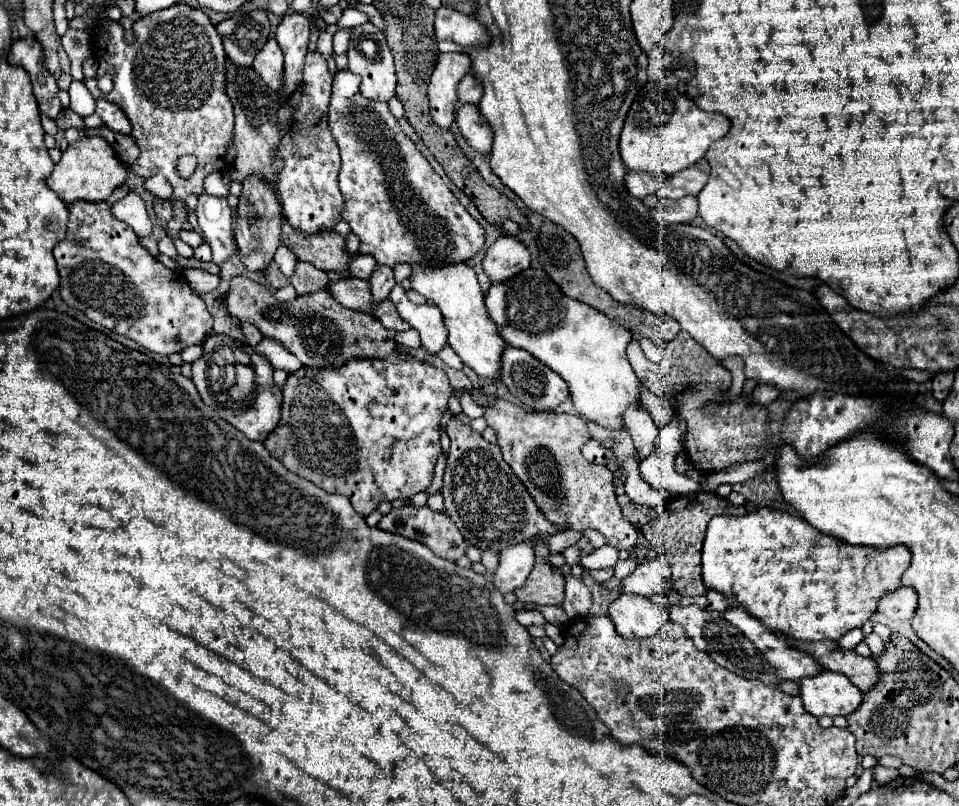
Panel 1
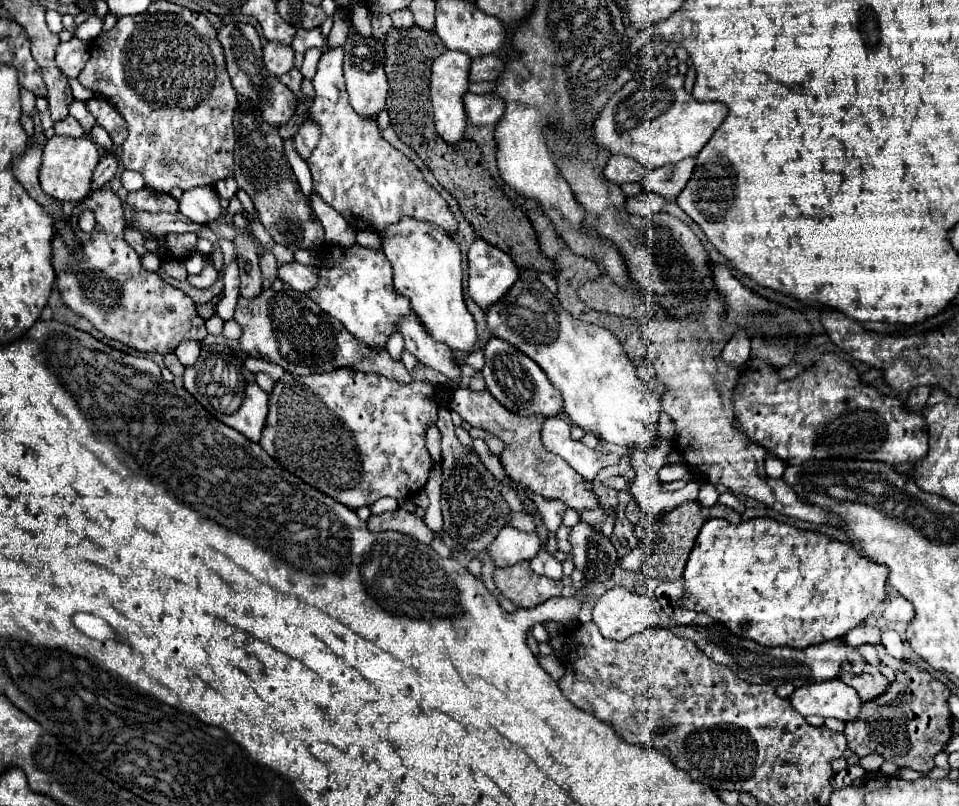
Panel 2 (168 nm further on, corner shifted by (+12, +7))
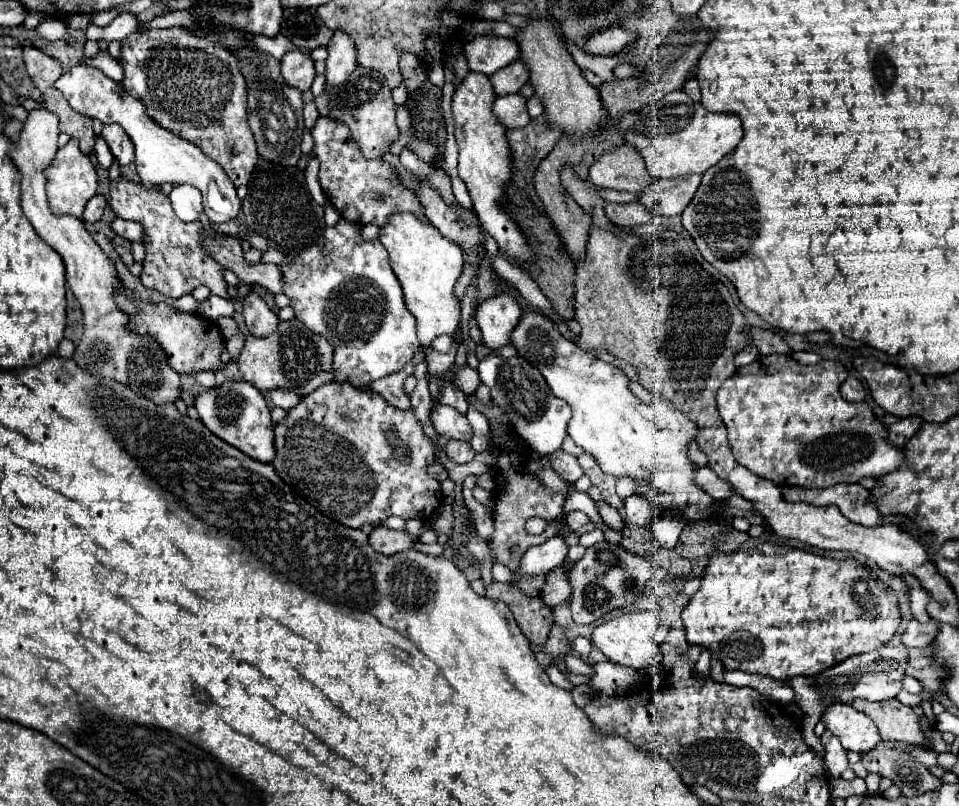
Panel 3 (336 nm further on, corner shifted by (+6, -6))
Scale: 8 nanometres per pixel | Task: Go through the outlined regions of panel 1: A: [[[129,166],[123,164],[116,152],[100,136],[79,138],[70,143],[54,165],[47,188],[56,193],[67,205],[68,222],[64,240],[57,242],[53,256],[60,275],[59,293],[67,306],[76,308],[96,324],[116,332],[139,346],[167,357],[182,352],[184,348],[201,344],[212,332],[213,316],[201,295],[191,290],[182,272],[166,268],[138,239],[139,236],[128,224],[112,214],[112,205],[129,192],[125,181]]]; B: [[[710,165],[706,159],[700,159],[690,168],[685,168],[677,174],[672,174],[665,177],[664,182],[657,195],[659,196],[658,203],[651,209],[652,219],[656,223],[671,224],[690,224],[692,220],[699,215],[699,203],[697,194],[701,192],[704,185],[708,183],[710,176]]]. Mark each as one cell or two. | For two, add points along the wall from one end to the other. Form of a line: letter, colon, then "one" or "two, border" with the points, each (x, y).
A: two, border (123, 184), (118, 185), (105, 199), (98, 201), (76, 199), (67, 205)
B: two, border (696, 196), (688, 194), (675, 200), (659, 197)

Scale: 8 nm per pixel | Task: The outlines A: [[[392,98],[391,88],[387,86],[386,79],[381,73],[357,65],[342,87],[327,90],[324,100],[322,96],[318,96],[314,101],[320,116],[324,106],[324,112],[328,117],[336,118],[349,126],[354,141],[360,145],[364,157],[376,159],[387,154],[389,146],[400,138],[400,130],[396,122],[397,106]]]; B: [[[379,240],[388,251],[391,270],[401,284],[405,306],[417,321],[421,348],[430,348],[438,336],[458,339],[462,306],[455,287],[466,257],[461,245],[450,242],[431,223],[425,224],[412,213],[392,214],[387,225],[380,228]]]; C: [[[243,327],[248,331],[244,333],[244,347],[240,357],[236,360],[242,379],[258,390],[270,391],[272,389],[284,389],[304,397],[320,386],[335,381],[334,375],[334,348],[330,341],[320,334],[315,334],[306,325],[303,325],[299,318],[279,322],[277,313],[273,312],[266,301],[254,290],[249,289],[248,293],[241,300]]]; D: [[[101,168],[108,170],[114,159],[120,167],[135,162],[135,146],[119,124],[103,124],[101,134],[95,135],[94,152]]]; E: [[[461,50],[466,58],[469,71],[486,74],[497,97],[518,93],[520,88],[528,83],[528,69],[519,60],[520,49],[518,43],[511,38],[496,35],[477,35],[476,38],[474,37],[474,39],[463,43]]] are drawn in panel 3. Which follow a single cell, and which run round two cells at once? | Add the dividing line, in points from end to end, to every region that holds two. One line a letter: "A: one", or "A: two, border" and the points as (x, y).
A: one
B: one
C: two, border (279, 322), (274, 331), (268, 335), (255, 336), (252, 333), (247, 333)
D: two, border (101, 135), (108, 147), (114, 158)
E: two, border (518, 60), (516, 59), (498, 69), (489, 77)

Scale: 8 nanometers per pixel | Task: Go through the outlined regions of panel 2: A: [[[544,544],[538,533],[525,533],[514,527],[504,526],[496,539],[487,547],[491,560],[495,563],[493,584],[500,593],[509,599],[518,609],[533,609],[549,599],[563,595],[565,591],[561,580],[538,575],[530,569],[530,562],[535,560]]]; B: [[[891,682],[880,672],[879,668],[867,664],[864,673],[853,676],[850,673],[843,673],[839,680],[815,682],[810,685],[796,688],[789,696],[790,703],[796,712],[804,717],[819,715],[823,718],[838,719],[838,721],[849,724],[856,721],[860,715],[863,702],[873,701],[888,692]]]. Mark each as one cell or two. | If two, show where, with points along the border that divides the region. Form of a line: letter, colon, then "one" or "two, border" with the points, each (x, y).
A: two, border (529, 562), (522, 560), (510, 566), (496, 569)
B: two, border (839, 680), (848, 684), (863, 701)

